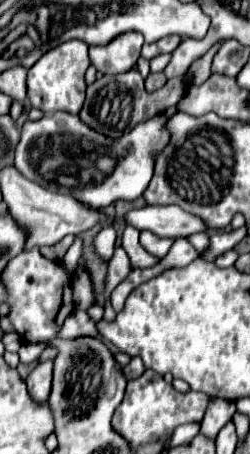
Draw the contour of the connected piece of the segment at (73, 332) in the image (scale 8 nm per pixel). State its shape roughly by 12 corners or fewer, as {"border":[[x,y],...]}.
{"border":[[75,308],[59,330],[57,338],[73,340],[97,336],[95,320],[85,308]]}

